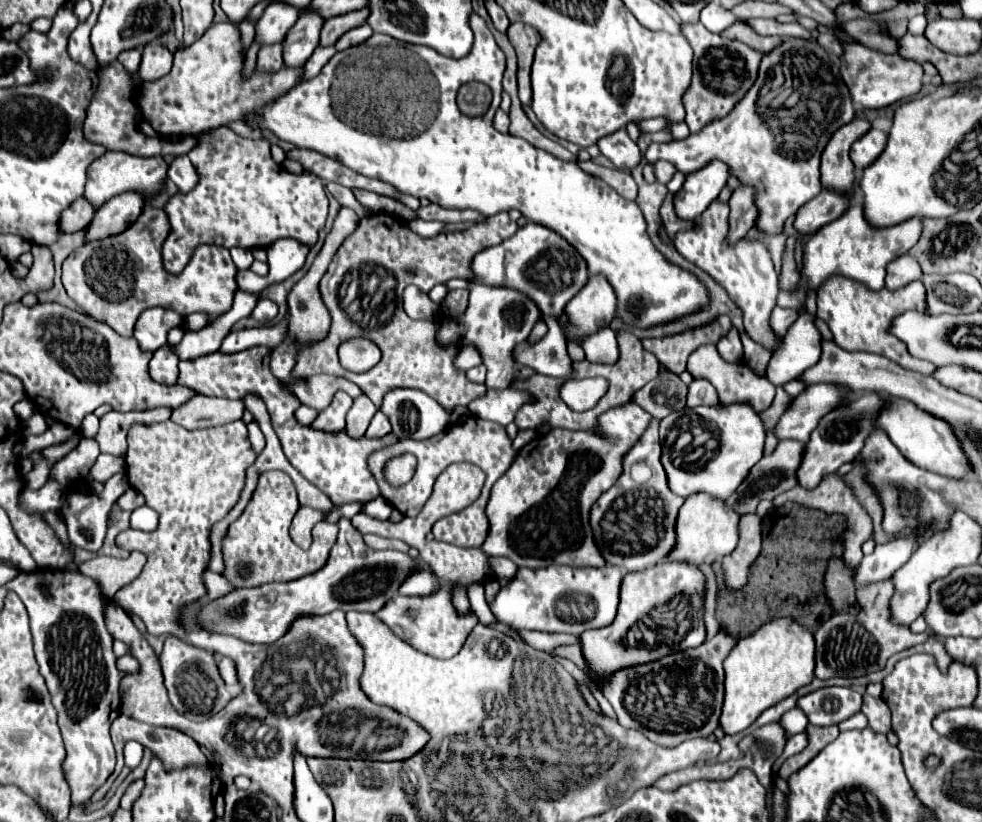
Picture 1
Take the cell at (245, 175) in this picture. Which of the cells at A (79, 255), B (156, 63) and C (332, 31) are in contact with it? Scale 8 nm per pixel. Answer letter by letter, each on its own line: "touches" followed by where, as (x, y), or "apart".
A: touches (162, 245)
B: apart
C: apart

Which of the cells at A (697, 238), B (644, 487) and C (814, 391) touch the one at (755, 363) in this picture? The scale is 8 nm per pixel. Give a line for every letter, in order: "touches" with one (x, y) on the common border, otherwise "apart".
A: touches (757, 343)
B: apart
C: apart

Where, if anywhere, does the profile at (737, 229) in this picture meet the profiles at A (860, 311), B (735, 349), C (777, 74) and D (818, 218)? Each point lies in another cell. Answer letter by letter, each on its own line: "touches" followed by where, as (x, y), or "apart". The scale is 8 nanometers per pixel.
A: apart
B: apart
C: touches (753, 201)
D: apart

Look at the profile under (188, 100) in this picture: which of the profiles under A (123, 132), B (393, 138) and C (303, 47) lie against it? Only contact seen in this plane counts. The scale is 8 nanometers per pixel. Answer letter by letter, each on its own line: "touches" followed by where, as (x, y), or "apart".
A: touches (177, 134)
B: touches (271, 102)
C: touches (292, 67)

